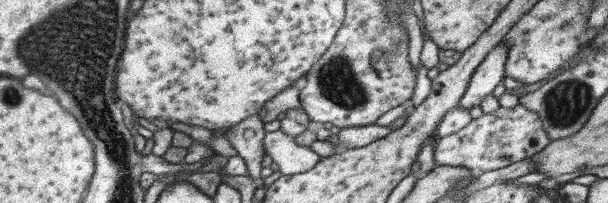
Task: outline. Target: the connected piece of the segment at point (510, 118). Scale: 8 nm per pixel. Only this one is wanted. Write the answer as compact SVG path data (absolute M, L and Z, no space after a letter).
M521 104L514 108L499 106L490 114L472 119L462 130L439 137L434 143L433 159L436 165L459 166L478 173L508 166L539 153L552 142L541 122L538 114Z

